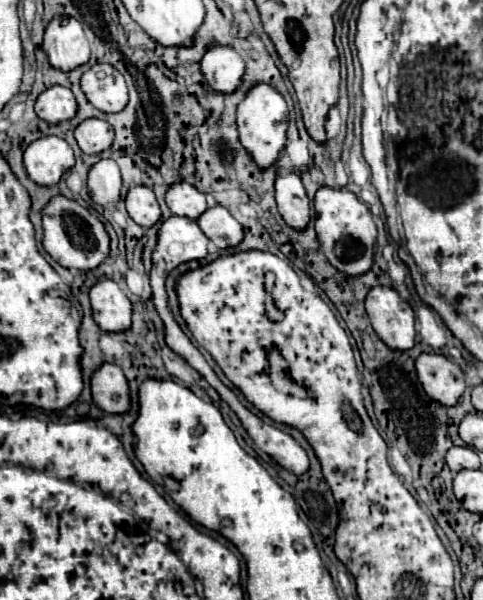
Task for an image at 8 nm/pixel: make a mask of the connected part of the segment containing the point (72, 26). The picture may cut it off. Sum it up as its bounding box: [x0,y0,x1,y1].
[42,17,90,71]

